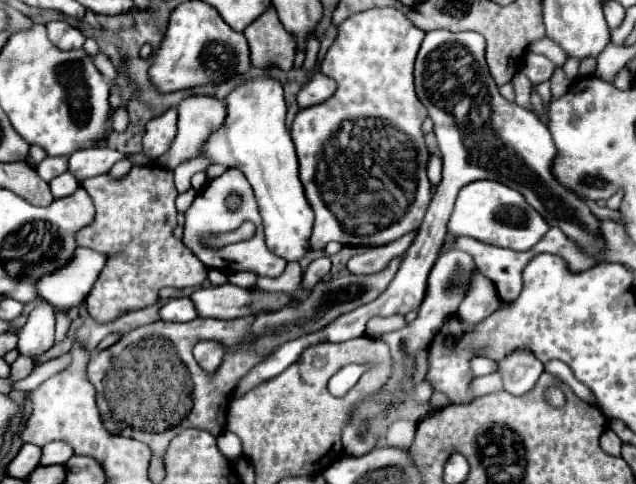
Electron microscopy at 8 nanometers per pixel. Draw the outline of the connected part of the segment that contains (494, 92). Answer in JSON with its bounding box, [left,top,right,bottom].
[234,31,602,397]

